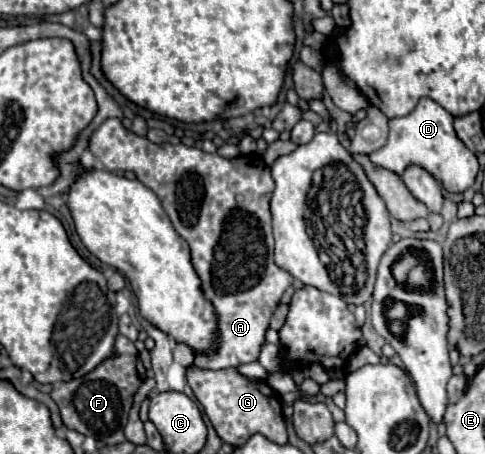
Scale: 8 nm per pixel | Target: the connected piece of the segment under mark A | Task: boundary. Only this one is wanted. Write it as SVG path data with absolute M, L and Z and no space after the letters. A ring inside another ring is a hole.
M117 118L105 120L91 134L89 150L109 172L113 170L135 172L137 180L149 186L157 194L157 198L165 206L163 210L167 212L173 228L191 248L191 264L201 280L205 298L215 308L215 318L217 318L213 350L195 352L195 364L199 368L217 370L217 368L229 368L229 366L239 366L257 360L261 344L265 342L269 318L275 312L285 288L293 282L293 276L281 270L273 262L273 236L271 236L271 212L269 212L273 180L265 160L257 154L225 160L219 154L207 154L195 146L171 144L171 142L151 144L147 138L141 138L131 130L123 128L121 120Z

